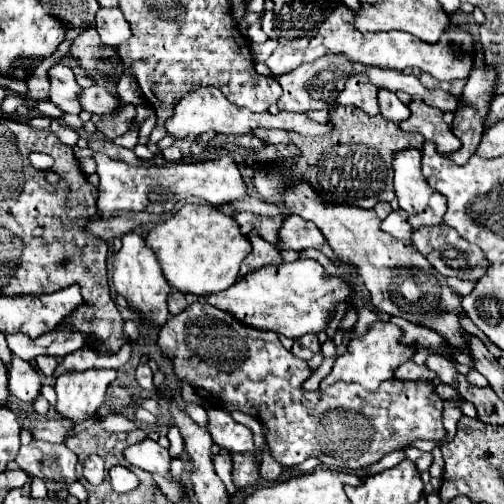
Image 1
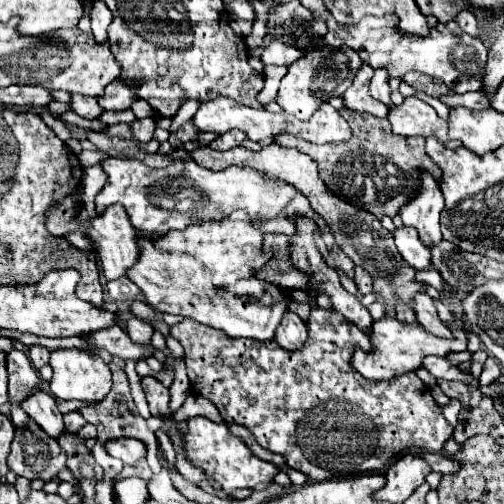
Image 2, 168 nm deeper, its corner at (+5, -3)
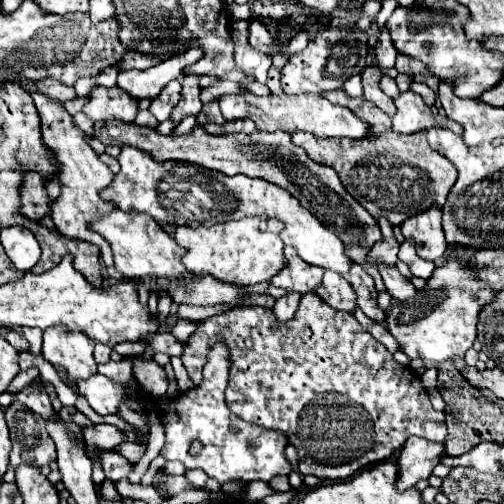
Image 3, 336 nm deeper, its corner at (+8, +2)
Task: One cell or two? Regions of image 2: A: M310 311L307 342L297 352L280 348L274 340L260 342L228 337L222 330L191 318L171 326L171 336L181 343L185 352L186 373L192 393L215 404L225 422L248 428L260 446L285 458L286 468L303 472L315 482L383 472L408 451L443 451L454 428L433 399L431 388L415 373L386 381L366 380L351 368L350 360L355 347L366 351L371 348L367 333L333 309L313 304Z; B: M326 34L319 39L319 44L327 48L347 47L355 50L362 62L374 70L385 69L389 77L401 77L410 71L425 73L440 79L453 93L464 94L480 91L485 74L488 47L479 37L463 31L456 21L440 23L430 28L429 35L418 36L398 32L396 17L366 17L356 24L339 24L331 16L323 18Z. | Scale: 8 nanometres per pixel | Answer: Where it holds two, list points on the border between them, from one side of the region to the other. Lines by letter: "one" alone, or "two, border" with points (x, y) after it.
A: one
B: one

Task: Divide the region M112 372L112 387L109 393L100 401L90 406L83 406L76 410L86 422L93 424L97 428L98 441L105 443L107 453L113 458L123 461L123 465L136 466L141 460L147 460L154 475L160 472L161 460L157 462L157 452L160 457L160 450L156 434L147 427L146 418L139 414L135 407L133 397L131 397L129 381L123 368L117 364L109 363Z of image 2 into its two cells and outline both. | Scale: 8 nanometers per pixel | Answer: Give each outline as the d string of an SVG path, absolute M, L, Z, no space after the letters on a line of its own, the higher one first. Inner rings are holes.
M109 363L108 366L110 366L112 372L112 387L109 393L100 401L96 401L95 404L83 406L83 408L79 408L79 410L76 411L81 414L81 417L83 417L86 422L93 424L93 426L97 428L97 438L100 442L105 443L112 439L119 438L136 438L136 440L144 442L147 448L146 460L149 464L148 466L151 467L154 472L153 474L157 475L162 465L161 460L157 462L157 452L160 457L160 450L155 436L156 434L149 430L146 418L143 418L135 407L133 397L131 397L130 393L129 381L123 368L120 368L115 363Z
M119 438L105 442L107 453L123 461L123 465L136 466L146 458L147 448L144 442L136 438Z

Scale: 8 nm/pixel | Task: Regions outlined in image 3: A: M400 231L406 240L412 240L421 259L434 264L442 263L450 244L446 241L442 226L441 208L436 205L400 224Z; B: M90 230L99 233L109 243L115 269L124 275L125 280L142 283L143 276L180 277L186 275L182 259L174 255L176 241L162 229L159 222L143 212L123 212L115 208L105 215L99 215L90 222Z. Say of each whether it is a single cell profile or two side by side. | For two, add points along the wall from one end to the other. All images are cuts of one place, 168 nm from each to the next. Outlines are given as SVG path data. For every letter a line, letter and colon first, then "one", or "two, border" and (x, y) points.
A: one
B: one

